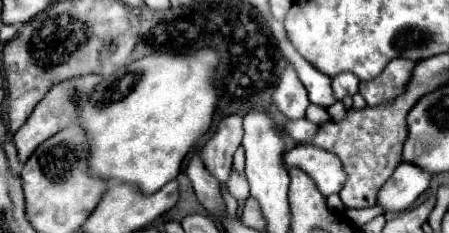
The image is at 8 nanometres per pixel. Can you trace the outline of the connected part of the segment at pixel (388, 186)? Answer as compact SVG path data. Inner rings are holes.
M406 162L400 164L392 176L386 180L386 184L378 192L378 206L384 210L384 214L394 214L410 208L414 200L428 190L430 176L422 170L416 170L416 166L408 166Z

